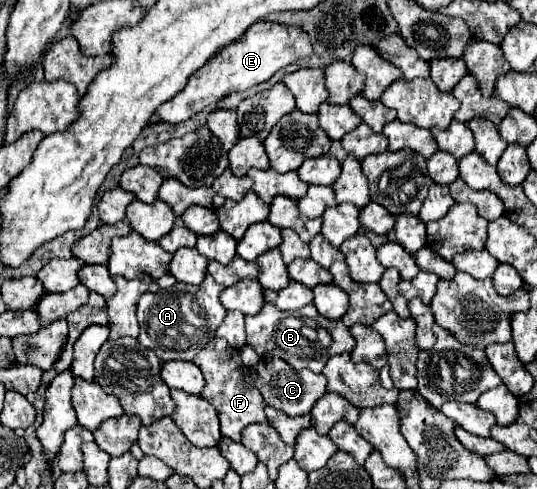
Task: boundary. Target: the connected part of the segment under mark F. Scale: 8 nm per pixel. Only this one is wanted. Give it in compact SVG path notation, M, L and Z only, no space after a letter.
M212 338L212 342L208 342L208 346L200 350L200 354L196 354L194 362L200 366L206 380L206 388L200 396L216 408L222 436L228 436L234 442L240 442L240 434L248 424L266 422L264 400L260 398L260 392L256 390L256 386L252 386L252 372L242 364L240 350L228 346L228 342L224 342L222 338Z

